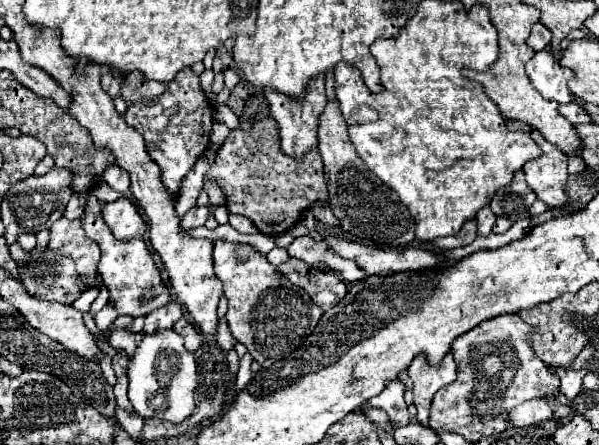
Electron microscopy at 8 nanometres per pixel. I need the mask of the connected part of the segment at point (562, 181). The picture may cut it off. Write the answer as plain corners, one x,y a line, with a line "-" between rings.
506,119
508,129
512,131
526,131
530,137
538,143
542,149
542,155
522,167
526,175
526,183
532,187
532,191
538,195
540,201
544,201
548,207
560,207
566,203
566,155
558,151
552,143
548,143
538,131
530,131
526,123
518,123
512,119

